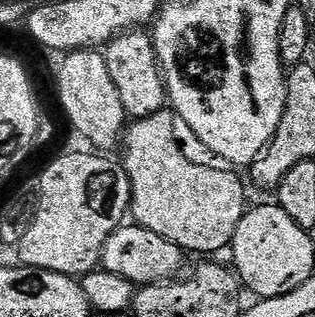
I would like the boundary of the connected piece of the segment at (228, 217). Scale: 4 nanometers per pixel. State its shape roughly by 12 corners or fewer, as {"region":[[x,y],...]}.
{"region":[[173,111],[125,129],[133,223],[183,253],[229,249],[229,167],[186,160]]}

